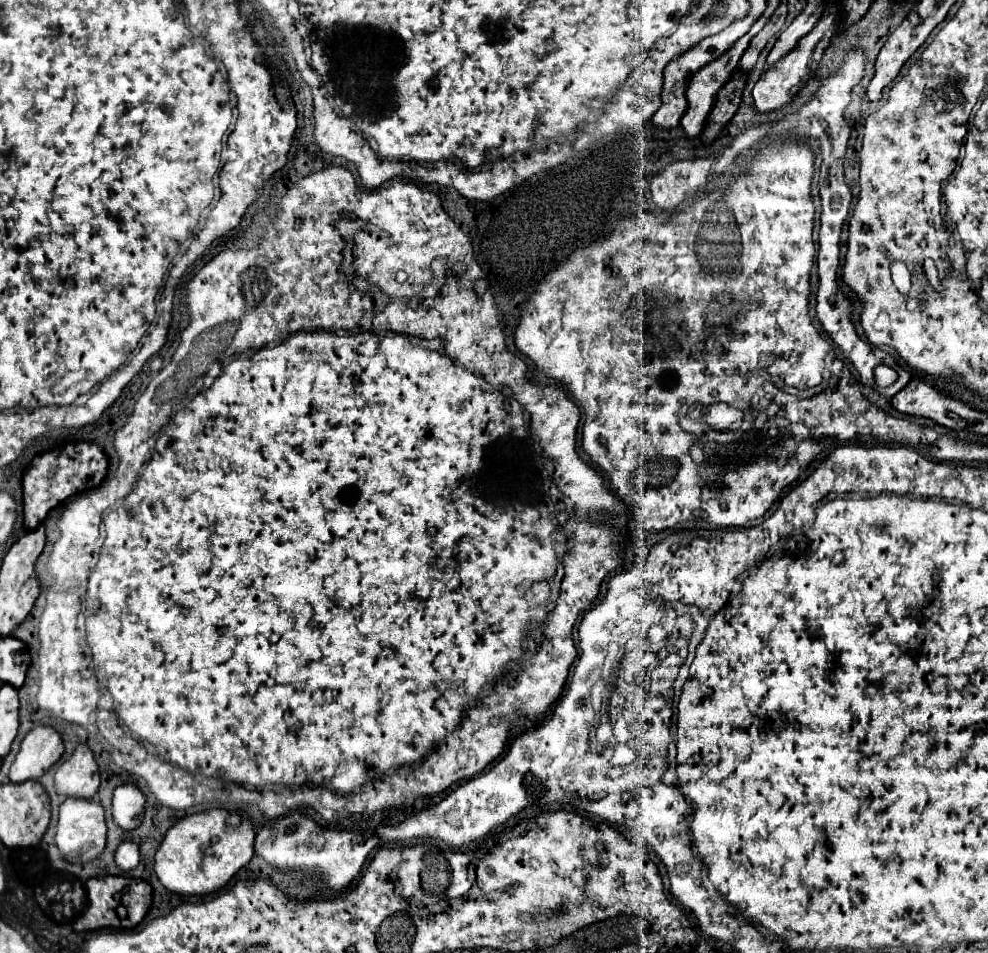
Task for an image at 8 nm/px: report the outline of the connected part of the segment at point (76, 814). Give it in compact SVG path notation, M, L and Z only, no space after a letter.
M65 799L61 803L55 845L67 861L87 865L95 857L99 857L101 851L105 849L105 833L107 833L105 815L103 815L103 807L99 803L87 801L87 799Z

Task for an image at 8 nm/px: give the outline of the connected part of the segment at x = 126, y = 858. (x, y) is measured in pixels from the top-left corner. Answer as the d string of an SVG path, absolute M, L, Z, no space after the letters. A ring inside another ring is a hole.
M125 841L115 851L115 863L121 871L131 871L139 865L139 847L131 841Z

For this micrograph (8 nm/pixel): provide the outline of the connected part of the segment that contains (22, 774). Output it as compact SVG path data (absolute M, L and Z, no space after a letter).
M35 727L21 741L21 749L11 765L9 781L21 783L39 779L63 755L63 743L53 727Z

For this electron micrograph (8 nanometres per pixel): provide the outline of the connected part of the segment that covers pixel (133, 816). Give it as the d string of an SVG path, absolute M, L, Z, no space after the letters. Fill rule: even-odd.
M135 785L117 787L111 803L113 821L125 831L137 829L143 819L143 805L145 805L145 797Z

